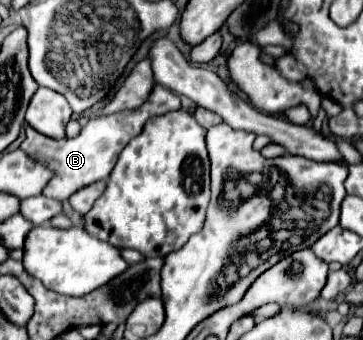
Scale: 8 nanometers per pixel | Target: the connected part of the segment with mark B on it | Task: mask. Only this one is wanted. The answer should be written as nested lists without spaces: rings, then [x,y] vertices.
[[[155,83],[155,87],[151,89],[151,95],[147,97],[147,101],[133,111],[121,111],[109,117],[93,117],[77,137],[69,139],[63,137],[61,141],[57,139],[49,139],[41,133],[37,133],[35,129],[31,129],[29,125],[25,125],[25,133],[27,139],[19,145],[21,151],[25,151],[27,155],[31,155],[35,161],[39,161],[41,165],[45,165],[49,171],[53,171],[53,177],[49,179],[49,183],[43,189],[45,197],[57,199],[57,201],[65,201],[69,199],[75,191],[79,191],[85,185],[91,185],[95,181],[107,179],[111,169],[115,167],[117,155],[121,153],[121,149],[135,137],[141,133],[143,125],[155,117],[155,115],[163,115],[167,111],[175,111],[181,107],[181,101],[175,93],[171,93],[169,89],[165,89],[163,85]]]

